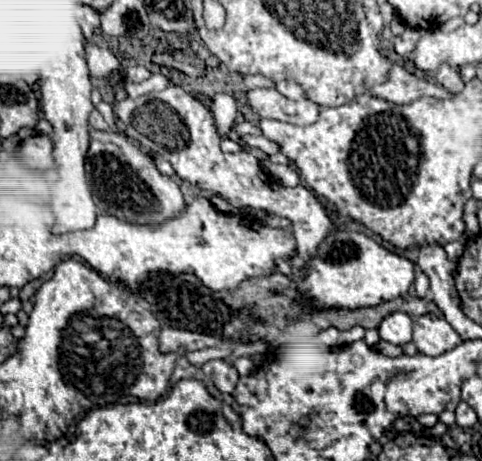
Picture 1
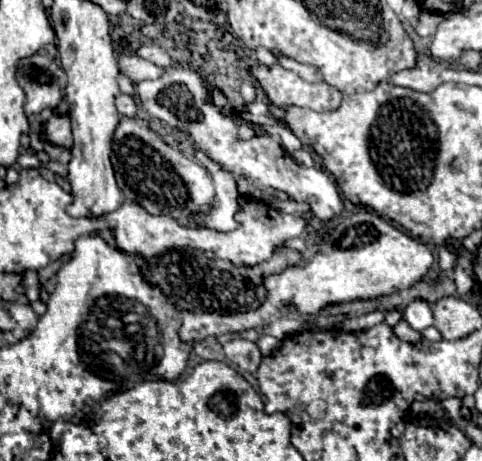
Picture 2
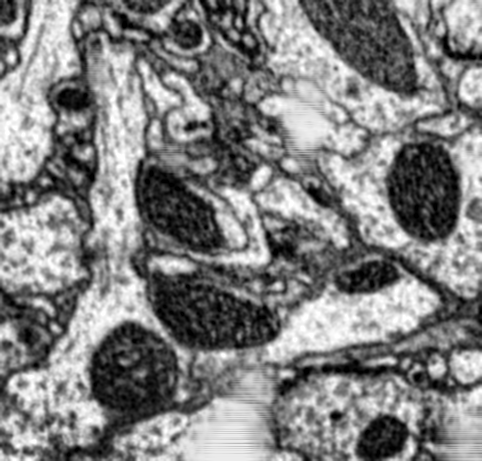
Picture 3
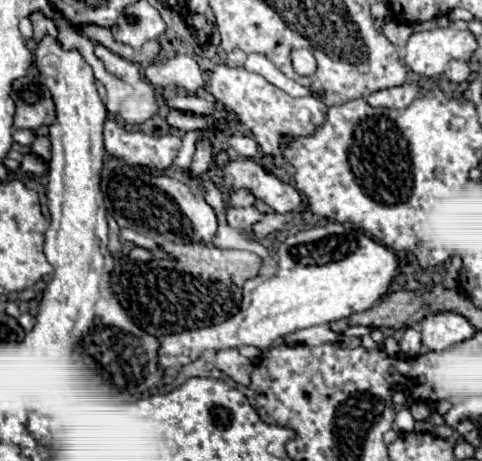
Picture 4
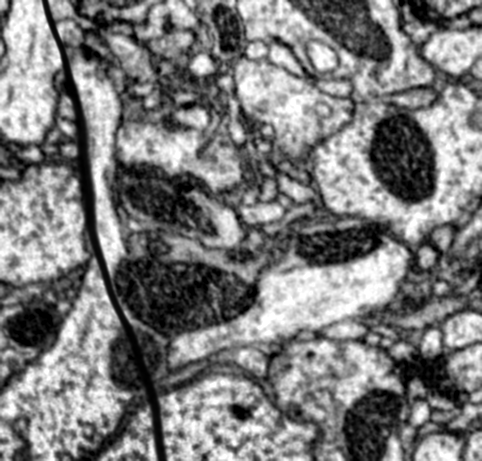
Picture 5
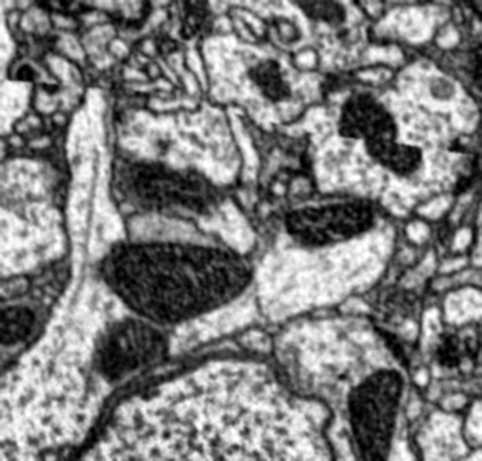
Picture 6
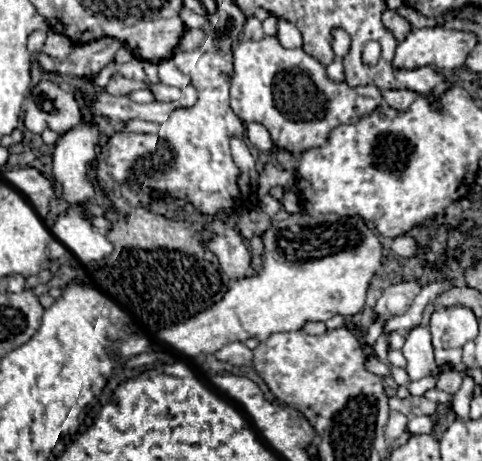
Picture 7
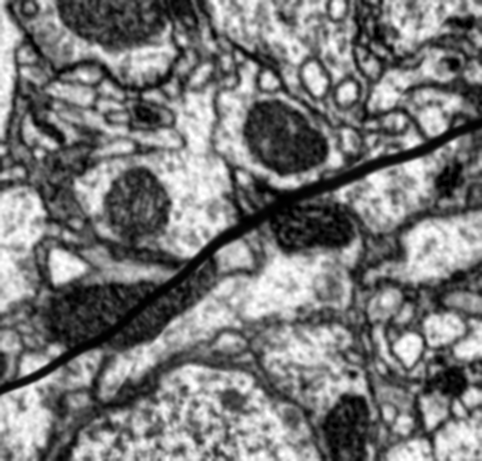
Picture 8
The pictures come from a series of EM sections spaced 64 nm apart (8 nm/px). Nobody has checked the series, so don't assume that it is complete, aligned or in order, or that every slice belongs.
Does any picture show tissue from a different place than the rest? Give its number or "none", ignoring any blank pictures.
none

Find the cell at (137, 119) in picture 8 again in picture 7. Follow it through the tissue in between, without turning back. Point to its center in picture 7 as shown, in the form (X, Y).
(162, 94)

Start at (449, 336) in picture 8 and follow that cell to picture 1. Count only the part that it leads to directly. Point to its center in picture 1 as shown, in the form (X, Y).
(432, 335)

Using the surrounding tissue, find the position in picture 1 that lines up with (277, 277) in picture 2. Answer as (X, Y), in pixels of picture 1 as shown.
(255, 295)

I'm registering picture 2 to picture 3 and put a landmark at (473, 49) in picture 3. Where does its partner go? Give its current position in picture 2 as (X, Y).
(442, 5)

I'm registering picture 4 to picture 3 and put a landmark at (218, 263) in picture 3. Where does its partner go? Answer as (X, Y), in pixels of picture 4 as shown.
(184, 246)

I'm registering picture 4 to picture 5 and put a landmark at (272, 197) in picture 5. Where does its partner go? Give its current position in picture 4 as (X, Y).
(253, 201)

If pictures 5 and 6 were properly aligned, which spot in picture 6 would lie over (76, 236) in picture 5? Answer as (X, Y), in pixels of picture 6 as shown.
(54, 230)

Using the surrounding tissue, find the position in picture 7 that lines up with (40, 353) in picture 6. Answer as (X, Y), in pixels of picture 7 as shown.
(34, 351)

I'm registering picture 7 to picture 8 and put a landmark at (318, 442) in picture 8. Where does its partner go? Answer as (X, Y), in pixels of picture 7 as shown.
(321, 445)

